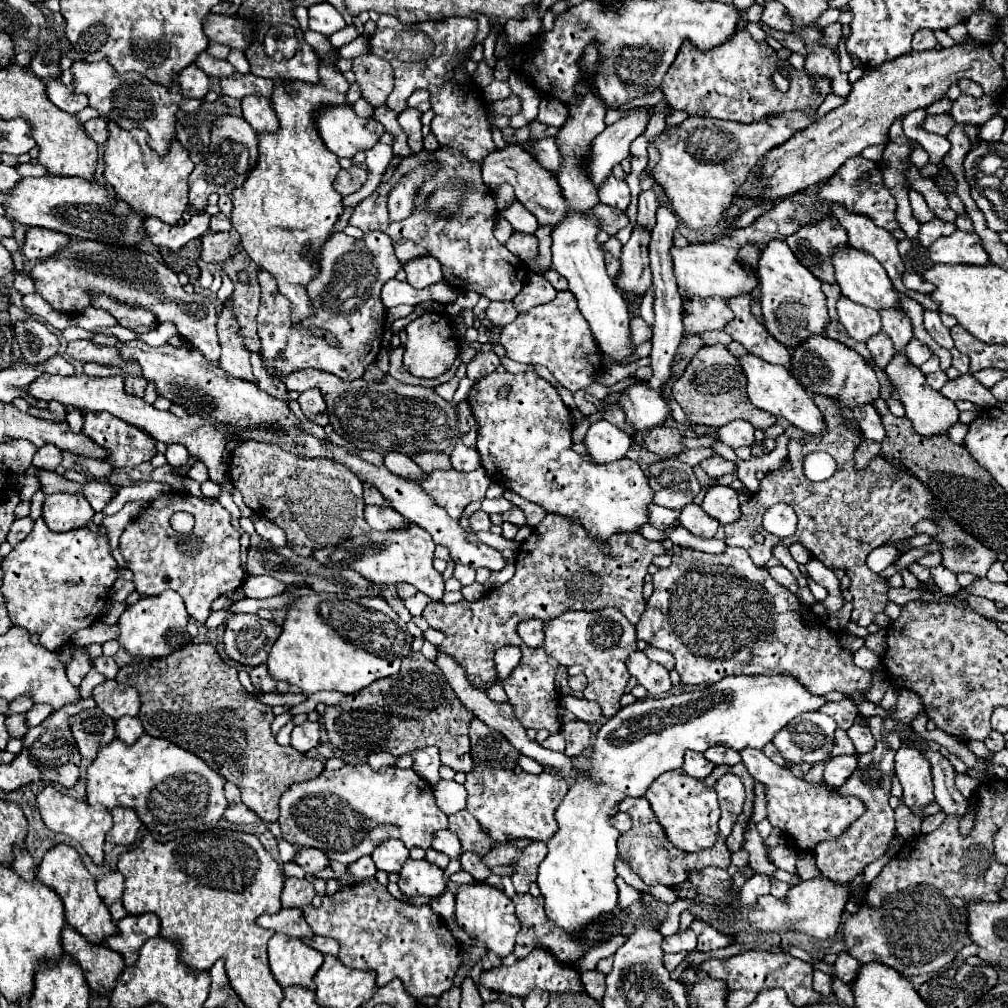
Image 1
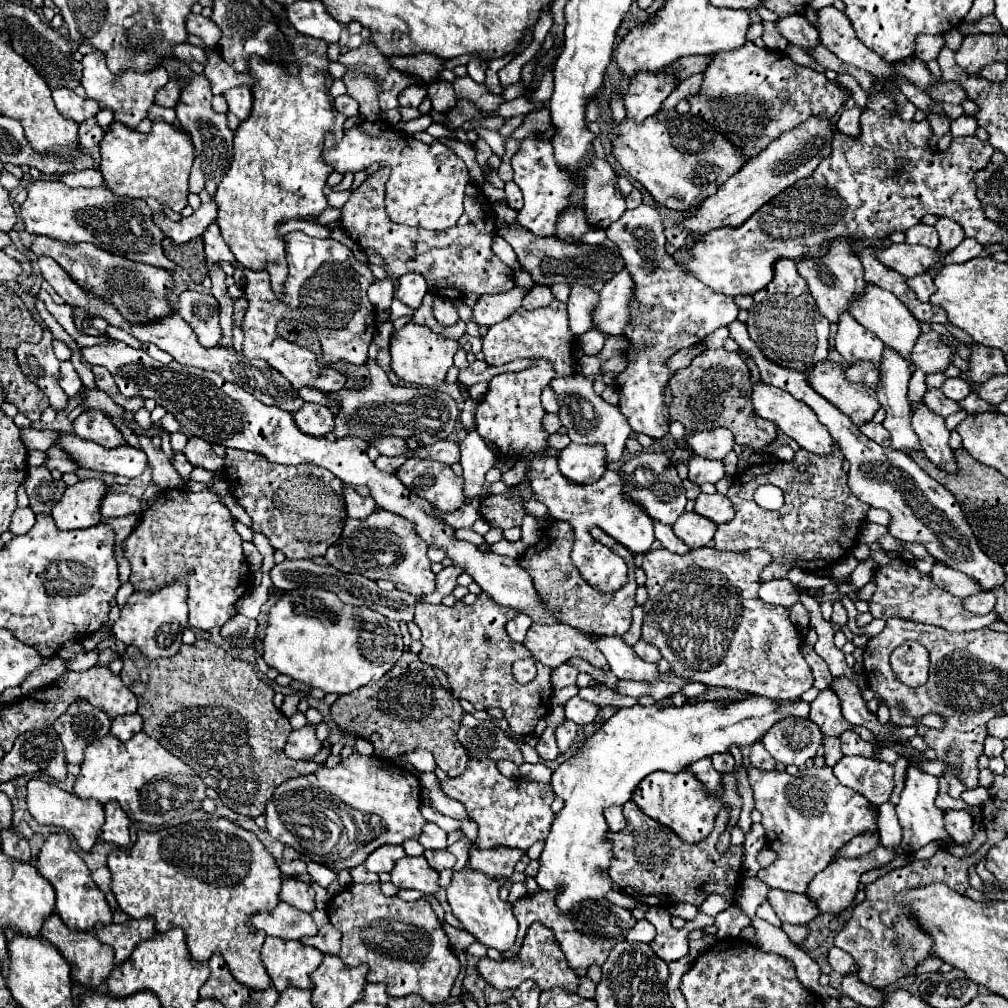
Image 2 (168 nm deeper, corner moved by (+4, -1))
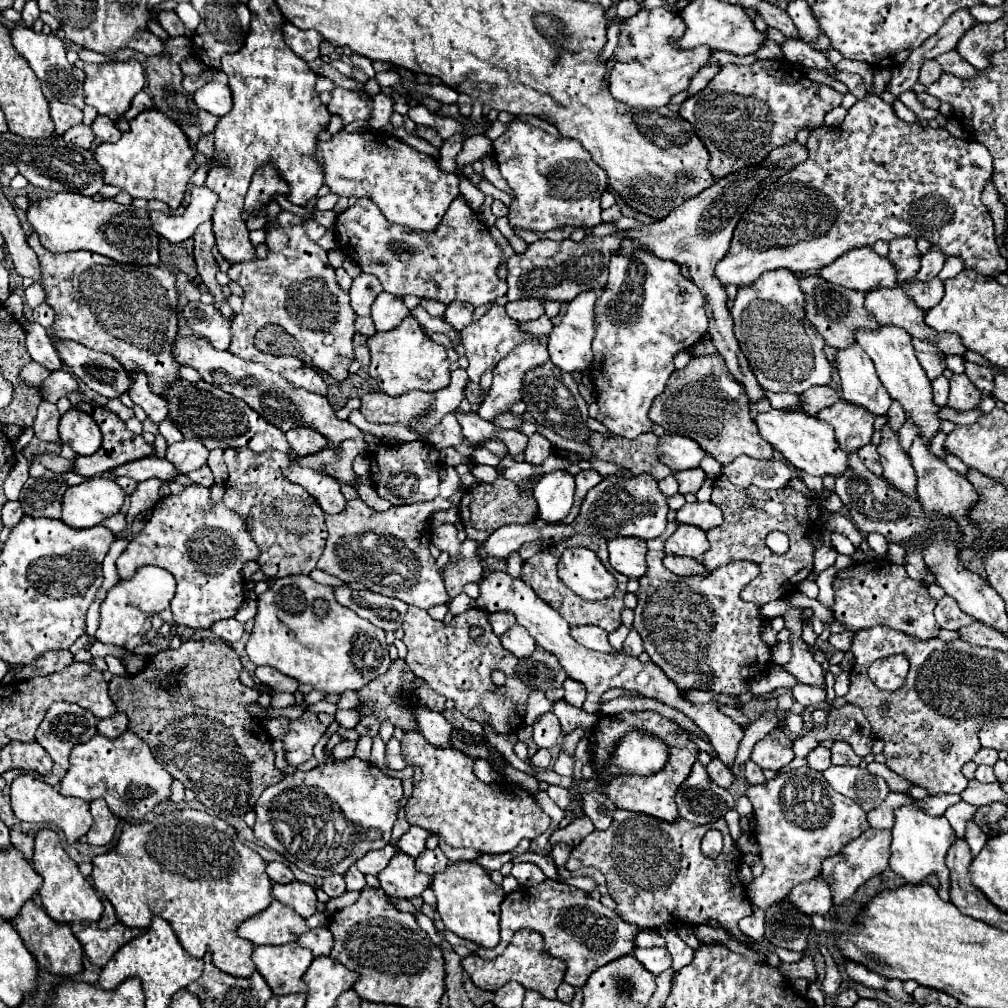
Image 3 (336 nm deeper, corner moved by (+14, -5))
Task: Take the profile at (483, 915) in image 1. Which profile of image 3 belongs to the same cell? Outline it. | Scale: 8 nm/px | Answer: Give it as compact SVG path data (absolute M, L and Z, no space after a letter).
M474 862L450 864L444 872L432 876L432 888L436 894L436 910L446 926L446 930L458 934L460 938L472 940L482 948L496 948L500 942L498 914L500 904L506 896L502 886L496 886L488 872Z

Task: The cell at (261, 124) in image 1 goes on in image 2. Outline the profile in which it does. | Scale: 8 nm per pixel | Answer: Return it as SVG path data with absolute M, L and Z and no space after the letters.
M242 86L242 88L232 88L230 92L222 94L226 98L226 104L228 104L228 110L232 114L236 114L238 120L246 120L248 114L250 114L250 108L252 108L252 92L250 88Z

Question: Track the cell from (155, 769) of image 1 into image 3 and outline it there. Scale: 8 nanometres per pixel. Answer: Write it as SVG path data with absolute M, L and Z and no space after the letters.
M126 730L116 740L96 734L92 740L74 746L70 768L60 782L60 794L76 796L86 802L104 798L112 814L124 820L144 820L160 802L170 800L174 778L158 764L148 744Z

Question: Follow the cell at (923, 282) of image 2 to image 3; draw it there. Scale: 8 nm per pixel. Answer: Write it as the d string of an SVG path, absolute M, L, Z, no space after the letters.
M932 278L928 282L920 282L920 280L906 280L904 284L900 284L900 288L904 288L904 292L908 294L908 298L922 310L932 308L944 294L942 290L942 280Z

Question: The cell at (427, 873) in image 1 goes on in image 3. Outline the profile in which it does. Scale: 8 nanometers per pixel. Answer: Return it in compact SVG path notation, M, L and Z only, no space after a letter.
M402 852L394 854L388 866L378 874L378 880L386 896L406 898L406 900L420 896L424 888L430 884L430 876L418 872L414 868L414 858Z

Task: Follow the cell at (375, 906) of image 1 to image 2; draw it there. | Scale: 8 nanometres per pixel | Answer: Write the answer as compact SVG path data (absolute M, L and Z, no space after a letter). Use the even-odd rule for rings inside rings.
M380 882L350 884L333 899L330 922L342 932L342 950L338 956L346 966L368 964L370 972L366 980L386 984L388 996L400 998L418 994L428 1004L442 1004L450 998L452 984L460 972L460 962L454 956L432 906L424 898L404 902L398 896L384 896L380 892ZM368 932L372 944L364 940Z

